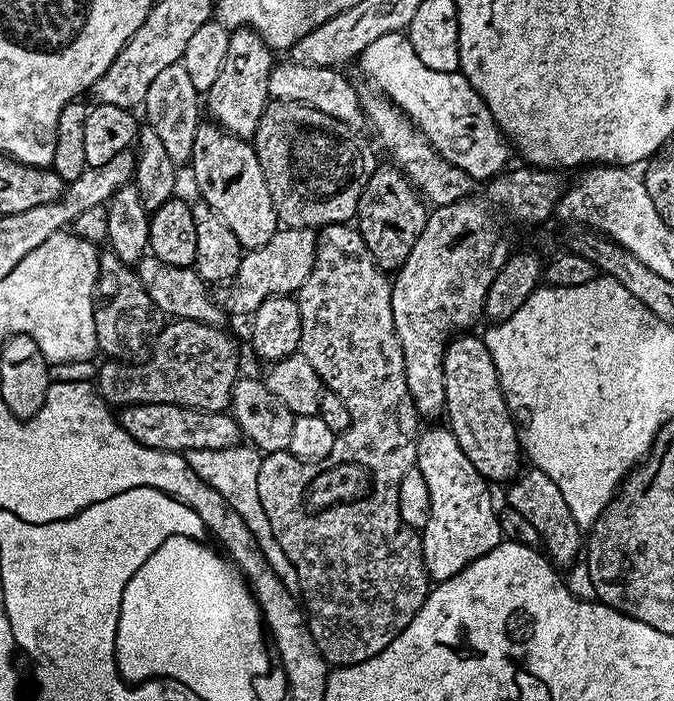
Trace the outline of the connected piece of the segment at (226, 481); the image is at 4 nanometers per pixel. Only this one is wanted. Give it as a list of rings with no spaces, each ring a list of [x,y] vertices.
[[[241,442],[226,450],[190,450],[186,453],[186,459],[194,474],[198,474],[206,486],[218,490],[218,494],[222,494],[222,498],[226,498],[228,505],[240,515],[242,522],[246,522],[250,534],[256,539],[258,550],[274,574],[278,574],[282,586],[286,586],[290,593],[299,593],[298,570],[294,570],[294,562],[286,558],[286,550],[282,550],[278,538],[274,538],[274,530],[270,530],[270,518],[266,518],[266,510],[262,510],[262,498],[258,498],[258,470],[262,459],[260,449]]]

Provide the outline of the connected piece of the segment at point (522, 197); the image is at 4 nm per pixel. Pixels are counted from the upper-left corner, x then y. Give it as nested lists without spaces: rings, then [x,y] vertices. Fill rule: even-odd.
[[[535,166],[523,167],[505,170],[487,181],[486,188],[493,201],[488,196],[473,194],[453,204],[433,207],[429,211],[426,226],[422,226],[422,234],[418,234],[418,242],[414,242],[414,250],[410,250],[410,258],[406,258],[406,262],[394,273],[390,310],[394,310],[394,330],[406,362],[406,386],[421,417],[445,415],[444,349],[453,334],[475,329],[472,327],[482,320],[486,294],[494,278],[498,278],[498,270],[502,270],[508,261],[513,247],[511,238],[504,233],[504,220],[496,213],[496,204],[500,204],[506,215],[524,224],[540,224],[543,220],[553,219],[556,204],[566,187],[565,181],[560,181],[561,173]]]

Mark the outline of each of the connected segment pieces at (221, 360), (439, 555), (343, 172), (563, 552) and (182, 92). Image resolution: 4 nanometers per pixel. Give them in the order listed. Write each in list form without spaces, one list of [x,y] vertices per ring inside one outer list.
[[[179,318],[171,322],[173,324],[165,323],[156,333],[141,364],[124,364],[128,362],[120,358],[103,361],[105,364],[94,376],[94,383],[109,406],[177,404],[203,412],[223,412],[229,407],[232,391],[241,375],[240,352],[235,342],[223,332],[223,327],[215,324]]]
[[[425,427],[416,438],[416,463],[414,467],[426,478],[426,486],[430,486],[430,522],[422,530],[422,554],[424,565],[428,571],[428,579],[432,582],[454,578],[470,562],[490,554],[502,542],[500,534],[500,517],[498,508],[492,505],[492,492],[489,481],[485,480],[478,470],[474,470],[474,462],[466,458],[462,446],[458,446],[458,438],[451,427]]]
[[[277,99],[268,103],[258,122],[254,147],[264,171],[266,186],[270,190],[277,221],[283,227],[319,230],[328,224],[355,221],[358,198],[362,198],[366,182],[370,182],[378,167],[371,146],[359,136],[360,134],[346,122],[338,122],[338,118],[330,118],[330,114],[322,114],[322,110],[314,110],[305,104]]]
[[[528,466],[507,488],[507,507],[518,510],[518,514],[523,514],[534,525],[534,530],[538,530],[540,544],[553,565],[571,566],[577,563],[579,556],[576,555],[582,552],[582,530],[578,522],[574,522],[574,514],[570,514],[570,506],[566,506],[566,498],[562,498],[562,490],[558,490],[554,478],[550,478],[538,467]]]
[[[183,62],[166,66],[166,70],[160,71],[154,77],[154,82],[150,82],[150,90],[146,90],[146,98],[142,105],[143,112],[148,119],[145,120],[147,127],[152,128],[154,134],[158,134],[158,138],[162,138],[162,147],[166,149],[166,154],[170,154],[170,162],[178,166],[187,165],[192,158],[196,130],[202,123],[202,117],[200,117],[200,112],[202,116],[202,94],[194,86],[190,74],[186,74],[186,66]]]

